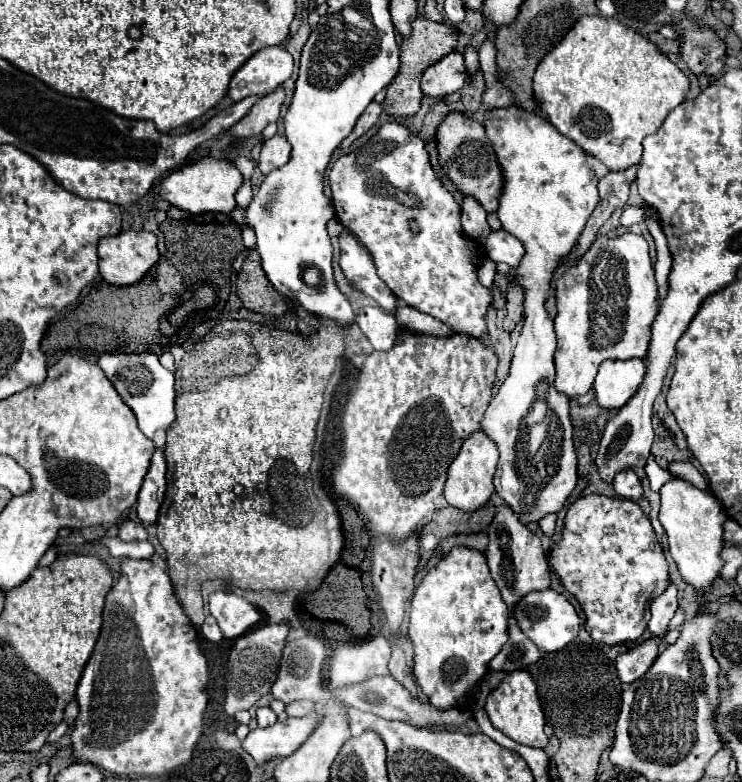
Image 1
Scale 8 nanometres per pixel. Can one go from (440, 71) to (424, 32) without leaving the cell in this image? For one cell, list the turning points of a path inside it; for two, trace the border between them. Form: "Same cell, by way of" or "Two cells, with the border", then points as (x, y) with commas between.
Two cells, with the border (426, 95), (421, 90), (421, 78), (425, 70), (454, 51)

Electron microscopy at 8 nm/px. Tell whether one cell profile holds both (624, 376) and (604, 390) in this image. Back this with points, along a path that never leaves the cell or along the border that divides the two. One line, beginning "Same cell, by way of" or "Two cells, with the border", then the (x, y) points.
Same cell, by way of (616, 389)

